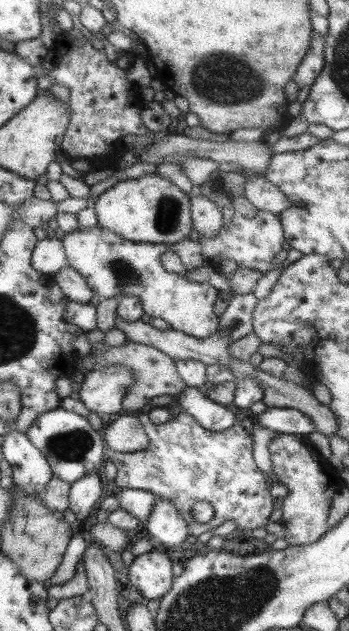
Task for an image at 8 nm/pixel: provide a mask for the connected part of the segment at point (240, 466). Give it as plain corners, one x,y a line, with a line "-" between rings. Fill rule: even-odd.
137,413
136,419
140,421
145,434
147,435
147,446
140,451
116,452
111,451
104,455
104,460
112,462
116,468
115,478
111,485
114,490
119,489
142,489
152,495
156,495
160,500
168,500
182,519
186,521
186,529
191,538
197,537
204,531
211,531
224,521
234,521
238,531
246,531
250,534
254,529
260,529
266,524
270,524
268,517
272,513
272,498
269,487
266,486
264,474
256,467
252,460
252,436
238,424
232,424
223,431
211,432
186,413
178,413
174,418
162,424
154,424
148,420
146,415
-
196,501
207,501
213,509
211,519
206,523
199,523
190,515
191,506

